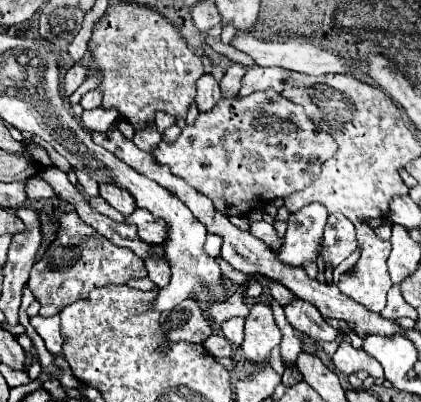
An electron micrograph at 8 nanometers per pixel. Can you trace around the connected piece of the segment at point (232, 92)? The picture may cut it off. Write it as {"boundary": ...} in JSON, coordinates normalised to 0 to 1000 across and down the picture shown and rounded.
{"boundary":[[[551,159],[532,194],[523,199],[523,224],[527,224],[527,239],[532,244],[561,244],[565,239],[565,224],[570,224],[570,199],[580,189],[584,169],[575,159]]]}

